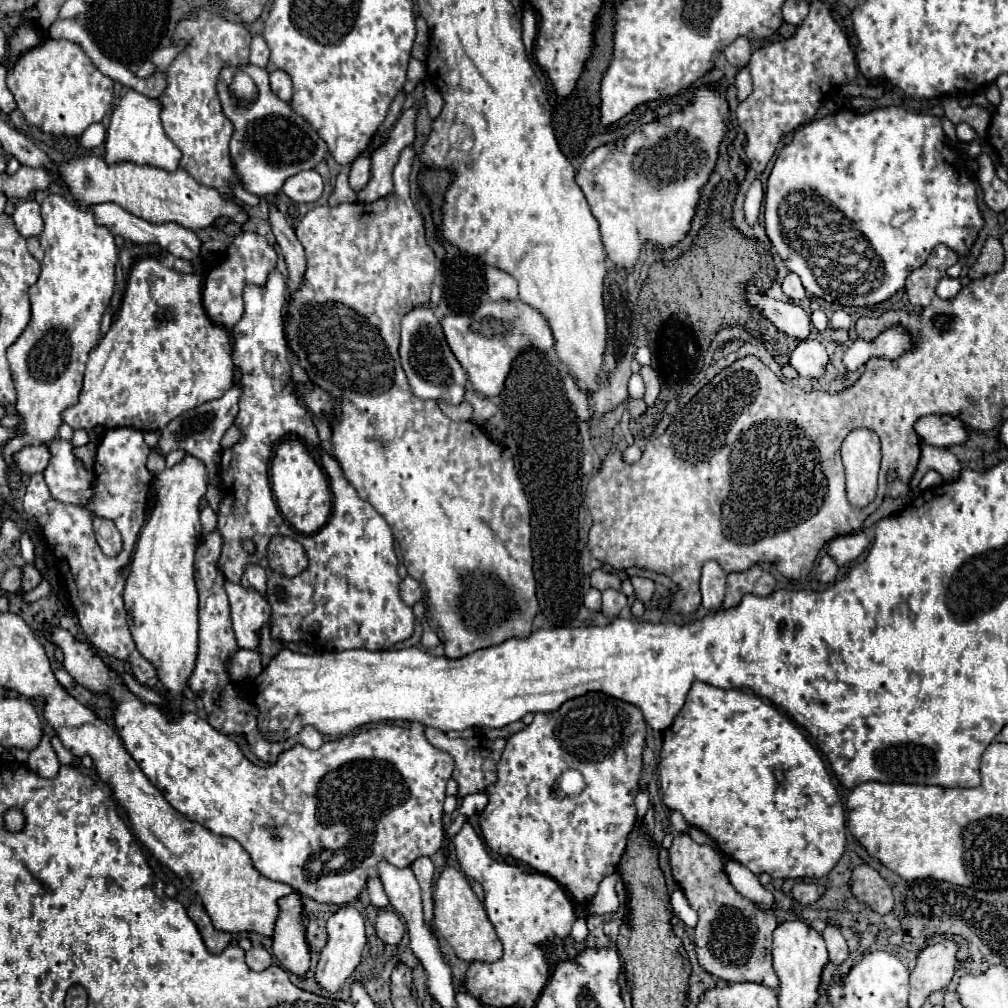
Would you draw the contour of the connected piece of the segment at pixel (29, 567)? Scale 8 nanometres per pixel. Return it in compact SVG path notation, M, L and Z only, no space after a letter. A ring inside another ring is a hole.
M26 564L26 566L22 568L22 572L24 572L24 578L22 578L22 590L24 590L24 592L34 590L34 588L42 582L42 574L38 572L38 568L36 568L34 564Z

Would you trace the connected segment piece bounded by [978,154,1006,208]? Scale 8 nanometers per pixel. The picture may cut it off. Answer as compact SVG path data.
M982 154L980 158L978 158L978 182L980 182L980 186L982 186L982 190L984 190L984 200L986 200L986 204L992 208L992 190L990 190L990 184L1006 184L1006 182L1002 182L998 176L996 176L996 170L994 170L994 164L992 164L992 160L990 160L990 156L988 154Z

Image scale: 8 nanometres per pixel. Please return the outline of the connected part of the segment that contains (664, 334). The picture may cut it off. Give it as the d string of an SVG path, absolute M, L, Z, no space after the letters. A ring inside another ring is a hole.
M726 190L722 196L718 196L716 204L712 204L712 198L708 198L706 204L710 204L708 220L694 240L694 246L674 262L656 262L650 268L644 288L638 296L648 346L654 354L654 362L664 386L680 388L684 382L696 376L702 368L702 356L706 354L712 338L720 328L726 326L738 324L756 338L762 338L766 350L780 366L788 364L792 348L796 348L798 344L796 338L784 336L784 332L778 334L778 330L768 320L764 320L746 304L746 284L754 282L766 292L774 284L778 270L772 262L770 252L766 252L762 244L742 236L734 228L734 192ZM670 366L674 368L674 372L664 372Z

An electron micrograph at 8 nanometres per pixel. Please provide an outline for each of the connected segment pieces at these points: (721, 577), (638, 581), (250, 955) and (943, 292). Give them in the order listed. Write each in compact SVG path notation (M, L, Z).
M710 560L704 564L700 590L702 590L702 606L706 610L716 612L722 608L724 590L726 590L726 572L718 562Z
M630 576L630 582L632 582L632 586L634 586L636 596L638 596L644 604L648 604L648 602L652 600L652 596L654 596L654 582L648 580L648 578L642 578L642 576Z
M252 948L252 950L246 952L246 964L252 970L260 972L260 970L266 970L272 964L272 956L266 948Z
M942 278L940 284L938 284L938 288L936 288L936 294L940 298L952 298L952 296L956 296L960 292L960 288L962 286L960 286L958 278Z

